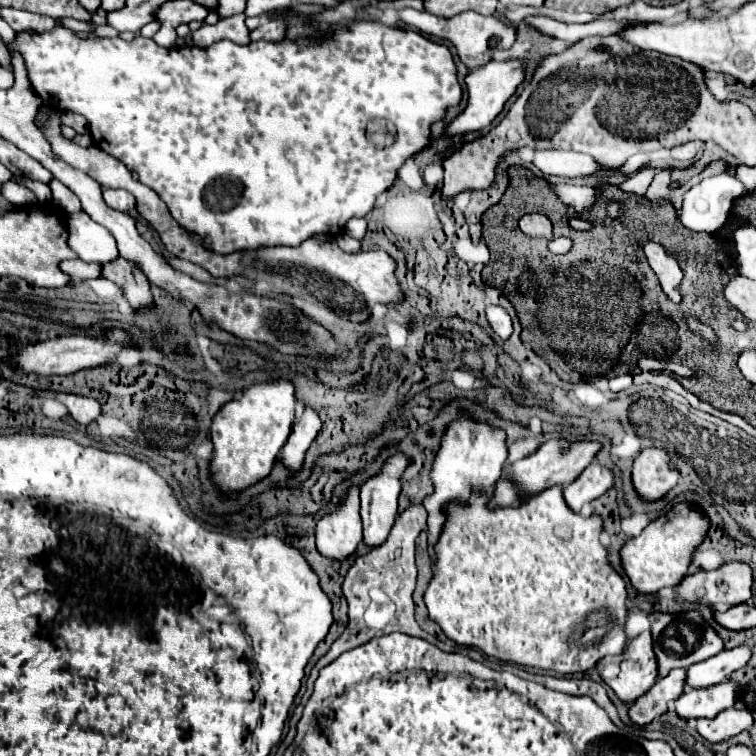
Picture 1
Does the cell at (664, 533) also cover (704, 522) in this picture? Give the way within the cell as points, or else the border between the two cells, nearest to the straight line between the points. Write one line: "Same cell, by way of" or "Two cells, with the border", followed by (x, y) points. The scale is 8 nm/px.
Same cell, by way of (684, 526)

